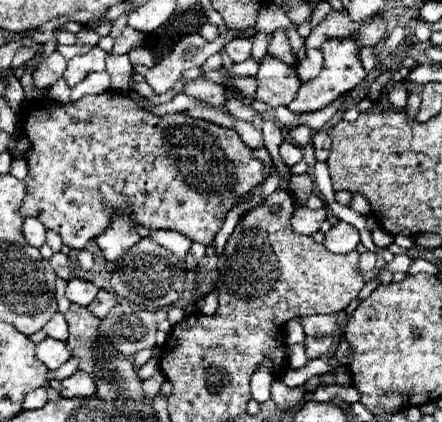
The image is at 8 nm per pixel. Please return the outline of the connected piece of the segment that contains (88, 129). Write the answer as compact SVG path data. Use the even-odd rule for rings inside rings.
M116 91L84 95L80 101L68 105L34 101L26 107L22 129L32 141L26 153L28 177L24 183L28 185L28 193L20 207L22 217L40 219L46 229L60 233L64 245L70 249L84 249L112 219L112 211L106 211L108 207L102 201L102 183L112 185L118 193L126 193L136 225L146 229L172 229L194 243L212 245L226 213L268 177L264 163L252 155L252 149L242 143L240 135L232 135L232 131L202 121L192 121L192 125L166 125L166 115L152 115L130 97Z

